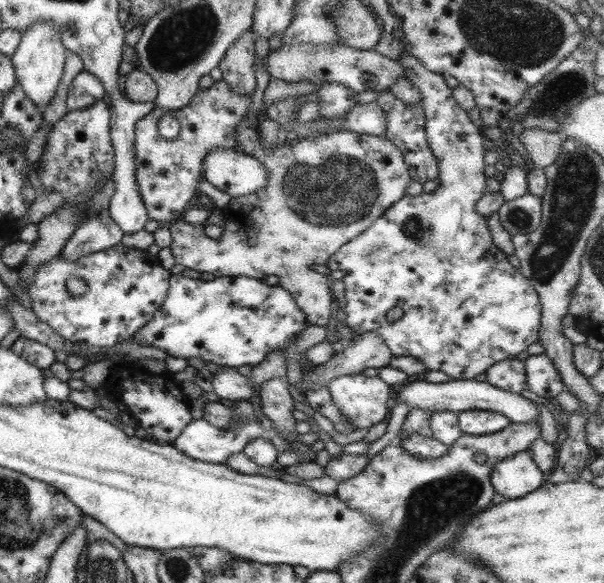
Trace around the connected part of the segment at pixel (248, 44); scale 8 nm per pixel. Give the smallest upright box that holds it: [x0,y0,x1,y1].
[218,30,254,94]

